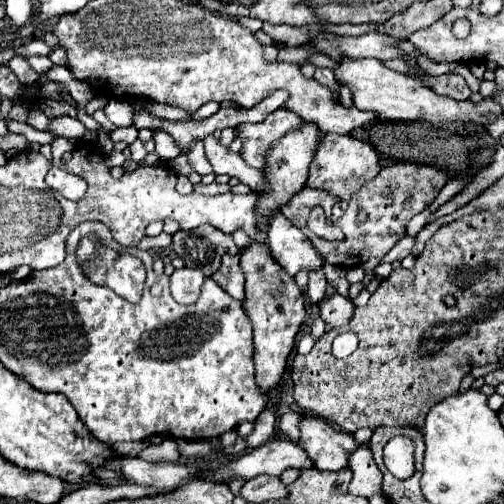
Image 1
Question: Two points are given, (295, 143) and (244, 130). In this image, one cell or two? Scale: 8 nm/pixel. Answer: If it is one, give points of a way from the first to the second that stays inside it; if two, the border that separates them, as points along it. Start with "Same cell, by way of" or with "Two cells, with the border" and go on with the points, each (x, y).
Two cells, with the border (264, 170), (266, 155), (269, 153), (270, 147), (281, 138), (286, 137), (288, 133), (302, 129), (304, 123)

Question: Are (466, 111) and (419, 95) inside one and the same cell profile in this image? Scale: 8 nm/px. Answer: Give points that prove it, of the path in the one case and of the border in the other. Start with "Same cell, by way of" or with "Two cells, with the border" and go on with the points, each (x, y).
Same cell, by way of (441, 108)

